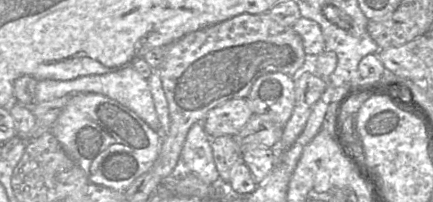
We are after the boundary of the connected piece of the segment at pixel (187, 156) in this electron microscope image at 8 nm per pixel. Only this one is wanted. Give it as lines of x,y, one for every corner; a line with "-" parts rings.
202,123
194,124
186,137
181,159
171,176
194,174
207,184
218,184
220,175
213,158
210,137

